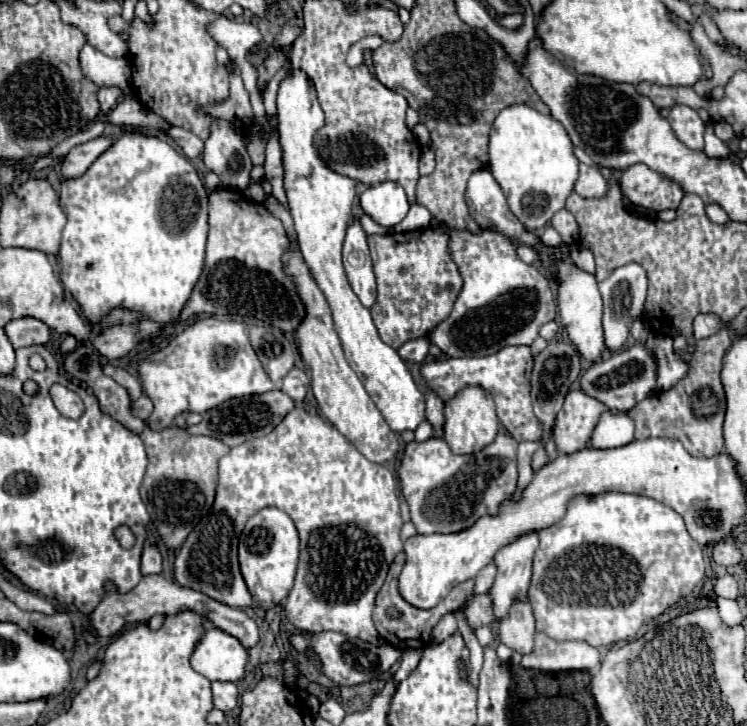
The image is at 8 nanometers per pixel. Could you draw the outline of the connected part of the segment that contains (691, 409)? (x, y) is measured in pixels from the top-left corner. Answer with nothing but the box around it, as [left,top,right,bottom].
[628,331,730,457]

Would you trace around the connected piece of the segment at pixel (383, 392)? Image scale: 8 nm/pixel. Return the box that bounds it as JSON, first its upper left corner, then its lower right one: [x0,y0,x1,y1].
[276,67,426,431]

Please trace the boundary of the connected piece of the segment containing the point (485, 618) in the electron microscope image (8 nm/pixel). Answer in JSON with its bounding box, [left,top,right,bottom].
[464,595,494,631]

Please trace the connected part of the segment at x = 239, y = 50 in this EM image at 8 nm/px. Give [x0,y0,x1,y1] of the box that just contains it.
[206,15,266,127]

